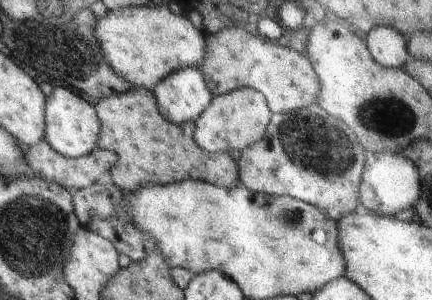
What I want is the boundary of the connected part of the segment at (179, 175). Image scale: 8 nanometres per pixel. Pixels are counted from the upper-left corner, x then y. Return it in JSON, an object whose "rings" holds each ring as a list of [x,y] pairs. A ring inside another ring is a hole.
{"rings":[[[134,87],[123,91],[119,96],[109,96],[94,105],[100,120],[100,133],[97,146],[113,150],[119,160],[111,168],[113,182],[122,192],[133,192],[139,184],[171,184],[179,180],[207,180],[211,184],[231,188],[239,182],[238,164],[229,153],[203,152],[195,140],[195,124],[171,124],[157,110],[156,96],[150,90]],[[145,170],[145,176],[143,176]]]}

